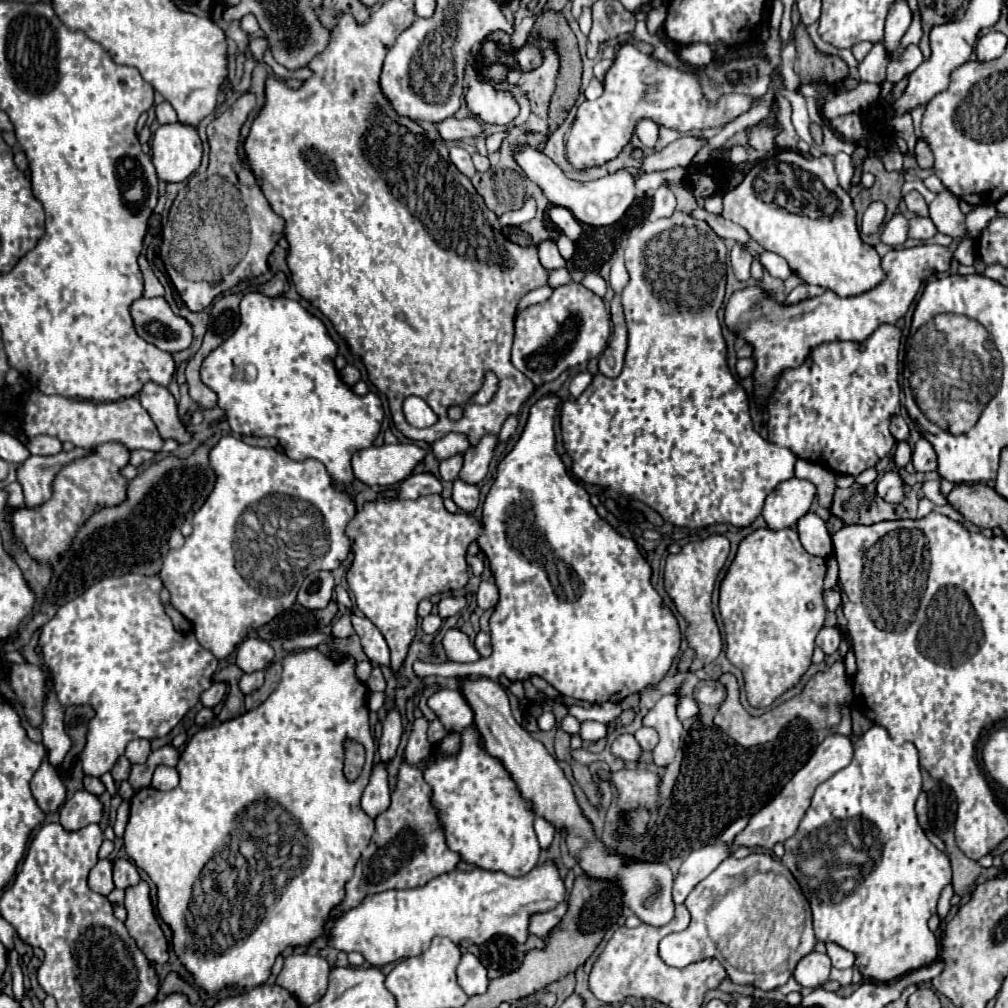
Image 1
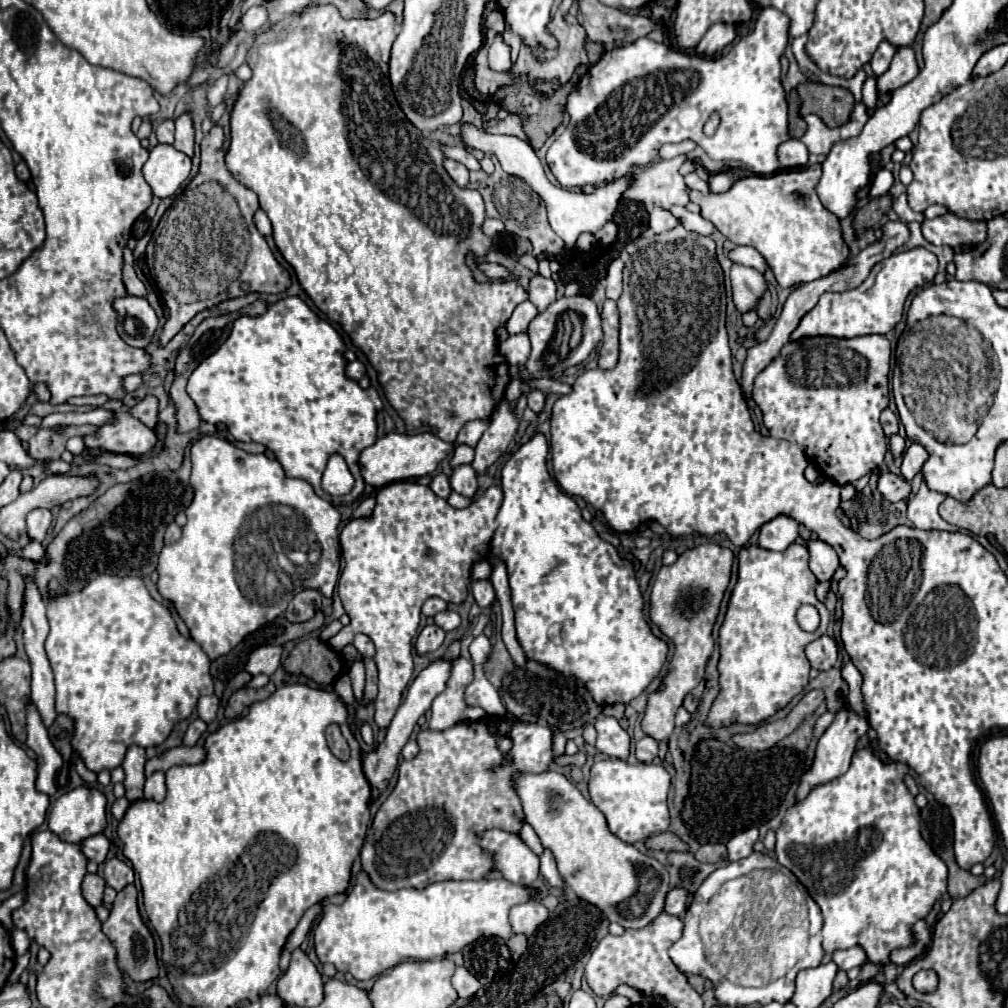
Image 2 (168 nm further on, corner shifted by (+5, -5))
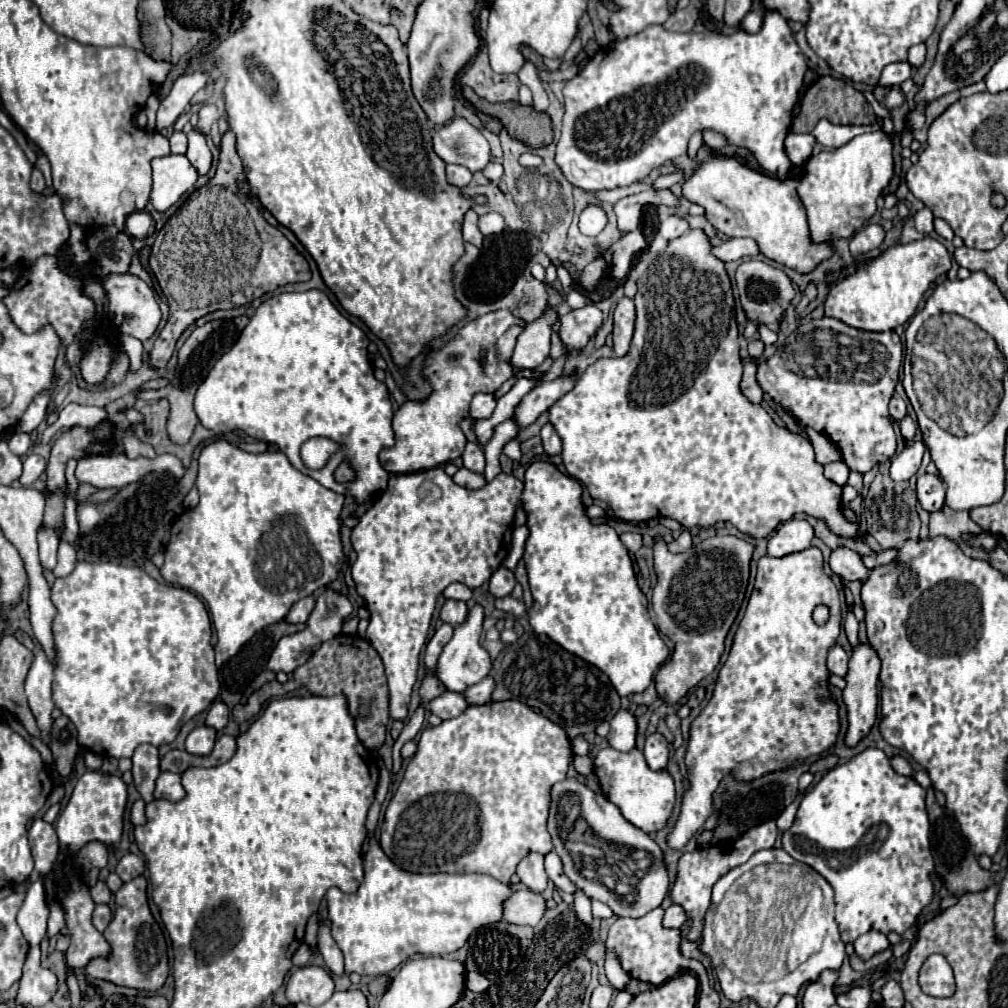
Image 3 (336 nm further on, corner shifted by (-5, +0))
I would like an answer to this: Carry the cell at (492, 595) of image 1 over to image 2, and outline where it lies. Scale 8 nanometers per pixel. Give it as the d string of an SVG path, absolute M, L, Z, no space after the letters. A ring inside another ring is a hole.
M478 580L472 584L472 594L474 594L474 600L480 608L488 608L494 604L496 600L496 592L490 584L490 580Z

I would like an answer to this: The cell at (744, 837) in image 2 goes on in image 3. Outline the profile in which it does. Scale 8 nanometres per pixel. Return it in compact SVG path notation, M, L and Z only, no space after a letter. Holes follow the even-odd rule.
M766 821L758 827L752 827L750 831L746 831L740 839L732 841L732 843L724 843L724 845L710 845L710 847L698 847L692 853L684 853L678 861L678 873L676 873L676 881L670 887L670 899L672 905L680 905L686 911L690 925L690 931L686 935L688 941L698 943L702 937L702 927L704 927L704 915L710 907L710 897L712 897L712 887L714 883L726 875L732 867L738 867L742 863L746 863L750 859L750 855L754 855L760 849L772 849L774 841L778 837L778 827L776 821Z

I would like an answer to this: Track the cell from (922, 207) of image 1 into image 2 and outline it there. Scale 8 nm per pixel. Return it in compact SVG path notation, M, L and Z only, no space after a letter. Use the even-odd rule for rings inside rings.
M948 212L944 216L924 220L922 234L934 246L942 246L942 244L976 246L978 242L982 242L982 238L986 238L986 222L958 218L958 216Z

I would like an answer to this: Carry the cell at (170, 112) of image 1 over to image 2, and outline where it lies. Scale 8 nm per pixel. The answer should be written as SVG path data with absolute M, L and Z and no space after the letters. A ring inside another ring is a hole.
M174 120L160 122L160 126L156 128L156 138L158 138L158 142L172 144L174 142Z

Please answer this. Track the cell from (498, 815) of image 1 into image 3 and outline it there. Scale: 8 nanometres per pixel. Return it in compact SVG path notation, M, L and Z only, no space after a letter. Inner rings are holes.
M530 853L528 857L524 857L516 873L520 875L520 881L536 893L542 893L548 885L548 875L544 871L544 857L540 853Z

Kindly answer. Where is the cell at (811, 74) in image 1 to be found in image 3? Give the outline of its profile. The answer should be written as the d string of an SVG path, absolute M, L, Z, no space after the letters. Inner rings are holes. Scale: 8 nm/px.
M816 81L806 91L800 103L798 121L792 121L792 133L810 133L820 119L828 119L830 123L836 123L836 125L872 125L876 121L876 115L870 103L866 101L866 97L860 91L856 91L852 85L848 85L846 81L824 81L820 85Z

